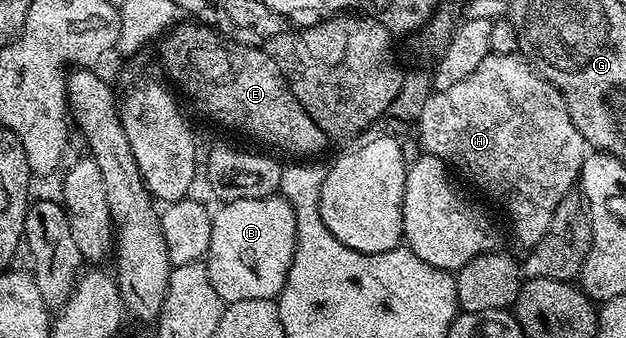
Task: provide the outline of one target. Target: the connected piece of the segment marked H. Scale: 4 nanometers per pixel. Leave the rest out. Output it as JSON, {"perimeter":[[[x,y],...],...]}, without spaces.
{"perimeter":[[[491,51],[470,78],[462,78],[450,90],[433,91],[422,106],[418,127],[424,147],[421,149],[448,165],[453,173],[461,172],[478,191],[501,204],[512,223],[513,234],[524,246],[542,242],[558,202],[577,187],[586,155],[584,139],[570,118],[570,110],[566,110],[564,95],[516,52]]]}

